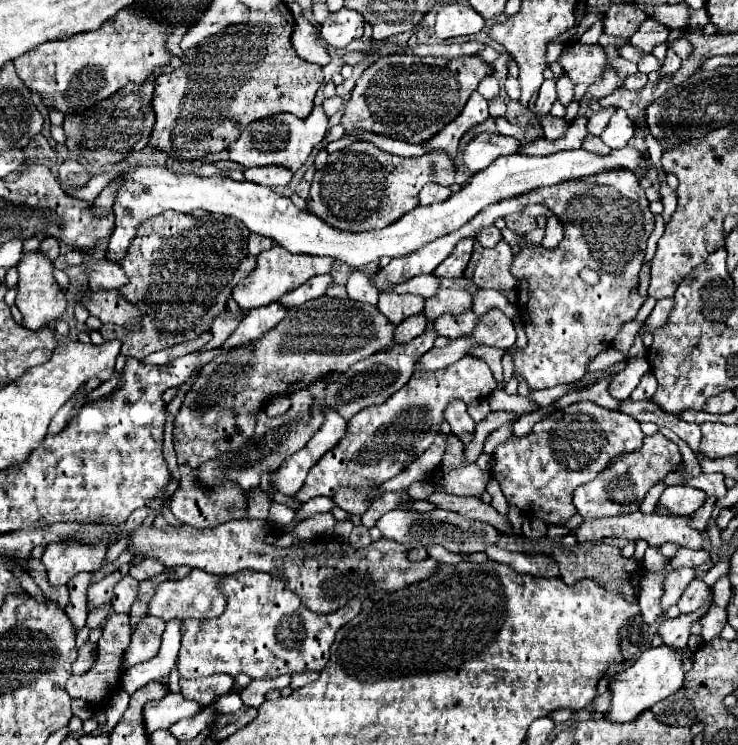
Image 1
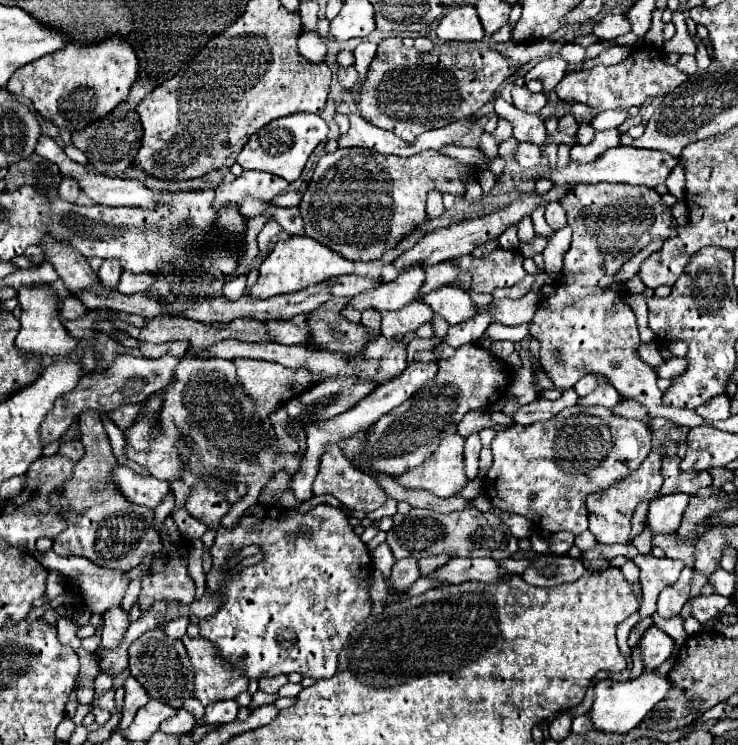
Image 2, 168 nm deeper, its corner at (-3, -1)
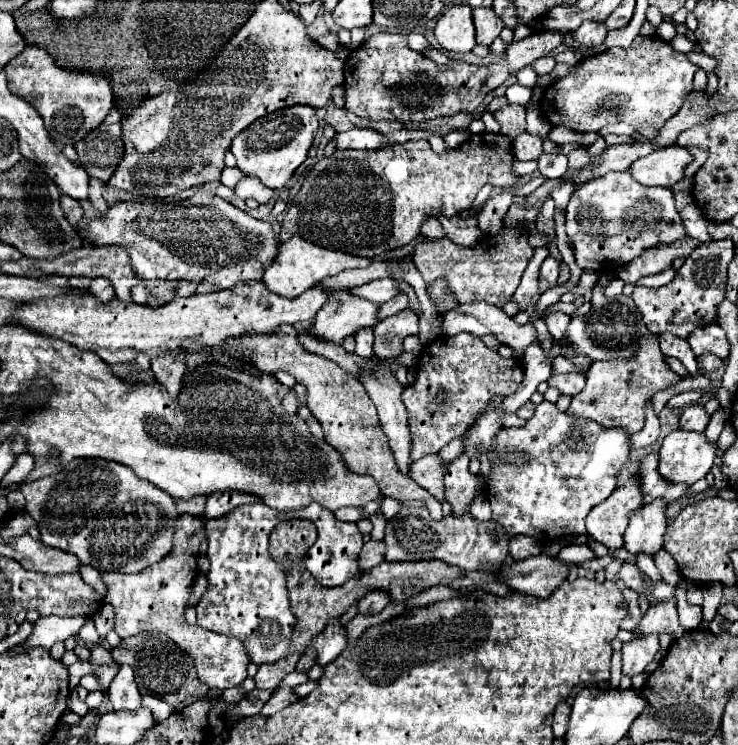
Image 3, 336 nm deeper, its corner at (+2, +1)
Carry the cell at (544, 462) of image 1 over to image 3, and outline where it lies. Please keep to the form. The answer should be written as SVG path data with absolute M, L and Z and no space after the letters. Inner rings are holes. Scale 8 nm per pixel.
M544 400L538 404L534 416L526 422L526 426L522 428L504 426L496 434L492 448L500 456L500 460L492 464L490 478L486 484L486 498L492 504L492 520L500 522L510 536L516 536L516 534L542 536L544 534L544 538L538 538L538 540L550 542L550 540L556 540L556 536L586 534L584 518L596 504L606 500L616 488L620 472L630 460L632 442L626 428L604 428L594 420L560 412L556 404ZM506 452L524 452L528 460L522 464L508 462Z

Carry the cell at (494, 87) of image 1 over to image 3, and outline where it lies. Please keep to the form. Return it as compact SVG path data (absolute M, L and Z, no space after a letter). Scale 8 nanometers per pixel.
M524 132L518 138L514 138L512 152L514 152L514 158L518 160L536 160L542 154L542 138L536 134Z

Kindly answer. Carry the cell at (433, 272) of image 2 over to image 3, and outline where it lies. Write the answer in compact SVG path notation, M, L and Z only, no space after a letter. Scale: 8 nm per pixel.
M400 292L400 294L396 294L390 302L386 302L386 304L380 306L378 318L384 320L386 316L396 314L396 312L400 312L400 310L404 310L404 308L408 308L408 296L406 296L406 292Z

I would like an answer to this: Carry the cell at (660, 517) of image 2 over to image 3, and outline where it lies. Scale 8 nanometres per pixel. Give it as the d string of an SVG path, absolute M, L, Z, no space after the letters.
M654 500L646 504L634 516L630 516L630 524L624 532L624 546L632 554L644 552L652 556L662 548L664 534L666 534L666 500Z

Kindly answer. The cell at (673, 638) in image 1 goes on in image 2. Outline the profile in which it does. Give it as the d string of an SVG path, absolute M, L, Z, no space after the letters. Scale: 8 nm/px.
M651 626L643 634L643 638L637 642L637 648L641 652L643 670L655 670L659 664L663 664L673 654L675 642L665 632Z

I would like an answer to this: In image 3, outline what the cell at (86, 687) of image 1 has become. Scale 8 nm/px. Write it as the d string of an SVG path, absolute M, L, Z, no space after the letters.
M82 566L82 580L86 580L86 584L90 584L94 588L94 592L98 592L100 596L108 594L108 588L102 580L102 572L98 572L96 568L90 566Z

